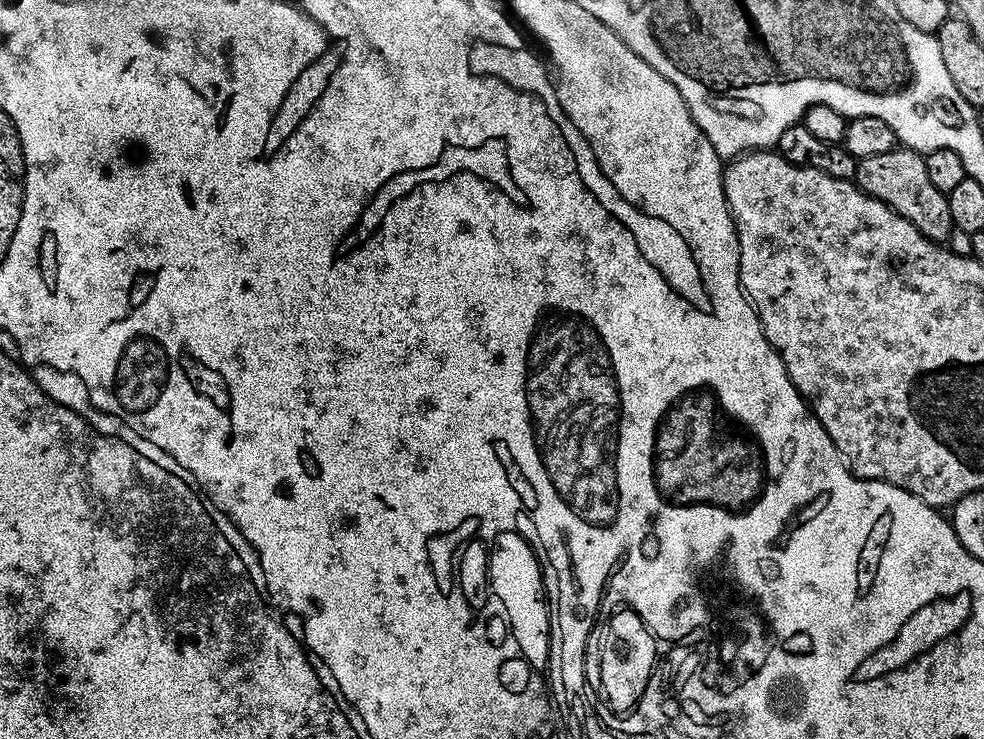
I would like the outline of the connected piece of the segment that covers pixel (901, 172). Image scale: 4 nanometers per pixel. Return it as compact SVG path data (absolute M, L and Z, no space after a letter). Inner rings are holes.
M897 146L886 150L886 154L870 154L870 158L858 160L856 162L856 178L854 182L867 196L882 201L883 204L894 209L902 218L906 218L906 222L913 224L927 240L944 242L947 241L948 235L953 235L954 229L950 218L947 195L931 184L930 178L926 175L924 156L917 152L915 148Z

